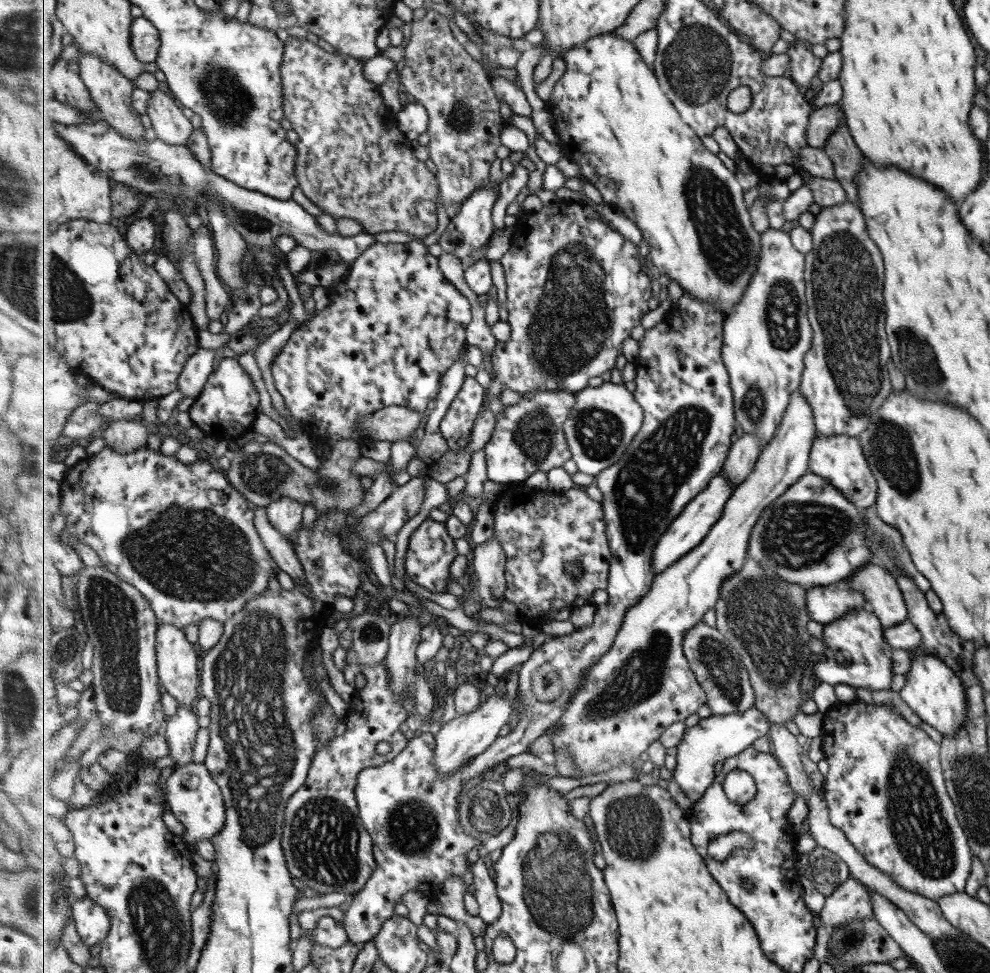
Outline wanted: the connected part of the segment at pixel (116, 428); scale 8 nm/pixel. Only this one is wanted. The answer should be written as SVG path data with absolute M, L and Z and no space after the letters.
M117 419L110 421L102 438L106 447L115 449L119 453L133 453L147 447L149 430L137 421Z

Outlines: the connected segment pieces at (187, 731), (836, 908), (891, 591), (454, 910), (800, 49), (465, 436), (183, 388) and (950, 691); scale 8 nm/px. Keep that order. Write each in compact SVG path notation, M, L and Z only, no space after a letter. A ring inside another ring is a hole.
M178 706L177 712L167 721L164 736L170 748L170 755L174 758L175 769L179 766L191 764L195 738L199 732L199 720L194 708Z
M849 876L843 884L824 898L823 907L817 916L825 927L830 929L869 920L872 917L872 908L863 883Z
M871 562L865 563L853 576L849 576L846 586L858 590L868 603L869 610L879 619L881 626L888 627L906 619L906 606L902 599L901 591L897 586L894 576Z
M450 876L443 885L443 890L438 895L437 901L430 901L426 907L426 912L432 915L442 915L449 917L454 922L468 925L473 930L475 937L485 937L487 934L486 924L478 915L471 916L465 910L465 882L461 876Z
M797 39L791 43L786 53L791 59L789 77L805 90L809 86L811 78L813 78L819 70L821 58L815 56L801 43L798 43Z
M475 378L465 379L462 389L440 424L440 433L448 449L458 451L469 446L471 432L483 408L485 391Z
M200 348L197 355L189 359L187 367L180 375L179 391L184 398L197 399L205 389L209 377L215 371L215 352Z
M915 647L912 649L909 670L904 675L906 681L898 695L922 722L935 728L942 736L956 735L956 732L966 725L963 685L941 660L930 655L923 647Z

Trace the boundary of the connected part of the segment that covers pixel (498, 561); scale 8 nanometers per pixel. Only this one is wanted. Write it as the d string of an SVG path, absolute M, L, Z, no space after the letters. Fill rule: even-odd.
M496 535L485 544L472 546L473 564L478 577L476 590L483 600L484 606L499 608L506 598L507 557Z

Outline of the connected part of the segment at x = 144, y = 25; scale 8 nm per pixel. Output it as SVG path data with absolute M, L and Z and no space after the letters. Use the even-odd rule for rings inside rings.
M141 16L132 24L132 47L141 62L157 62L162 45L159 29Z

